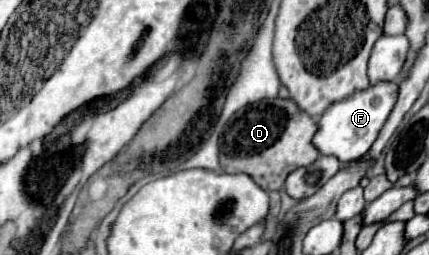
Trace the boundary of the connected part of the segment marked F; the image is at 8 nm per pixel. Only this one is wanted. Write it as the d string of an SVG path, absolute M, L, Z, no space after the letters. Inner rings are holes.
M381 81L369 85L365 91L355 91L353 95L349 95L349 99L341 99L341 103L333 103L333 107L329 107L319 117L319 131L313 137L315 147L323 155L337 157L341 163L349 163L363 157L377 139L387 117L391 115L397 95L399 95L399 85L395 81Z

